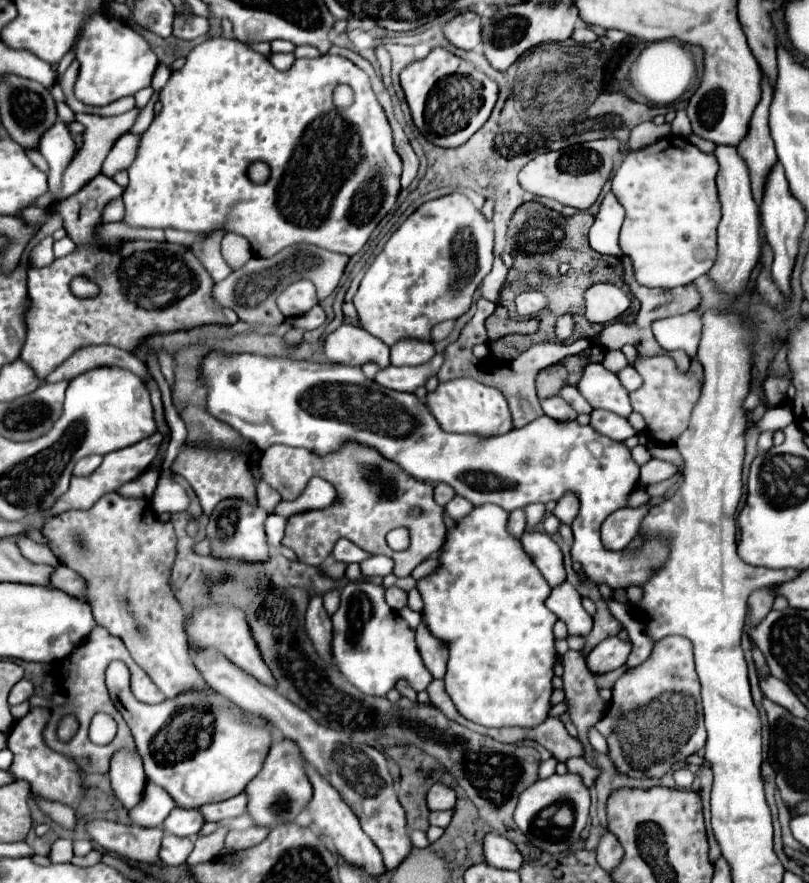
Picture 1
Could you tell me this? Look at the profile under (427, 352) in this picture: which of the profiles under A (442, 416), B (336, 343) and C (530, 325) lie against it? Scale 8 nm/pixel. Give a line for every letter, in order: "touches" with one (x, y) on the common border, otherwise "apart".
A: apart
B: touches (389, 355)
C: apart

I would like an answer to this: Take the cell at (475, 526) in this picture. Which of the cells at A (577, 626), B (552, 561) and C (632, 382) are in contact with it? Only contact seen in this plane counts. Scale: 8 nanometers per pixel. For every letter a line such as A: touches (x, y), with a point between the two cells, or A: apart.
A: touches (548, 607)
B: touches (534, 565)
C: apart

